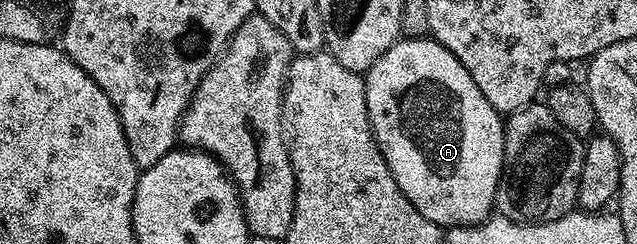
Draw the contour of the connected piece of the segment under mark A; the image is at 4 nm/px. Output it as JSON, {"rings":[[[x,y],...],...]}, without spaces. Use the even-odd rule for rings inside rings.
{"rings":[[[401,39],[391,45],[379,59],[368,68],[364,77],[364,90],[366,91],[366,107],[368,118],[372,124],[372,134],[376,140],[376,146],[382,151],[386,159],[386,167],[390,167],[390,175],[394,175],[394,183],[414,203],[426,219],[430,219],[438,226],[451,227],[453,225],[479,225],[480,222],[488,220],[496,203],[496,192],[500,176],[504,170],[504,122],[505,118],[488,102],[486,95],[478,91],[478,83],[470,79],[470,71],[458,63],[458,59],[446,47],[442,47],[437,41],[431,39]]]}

